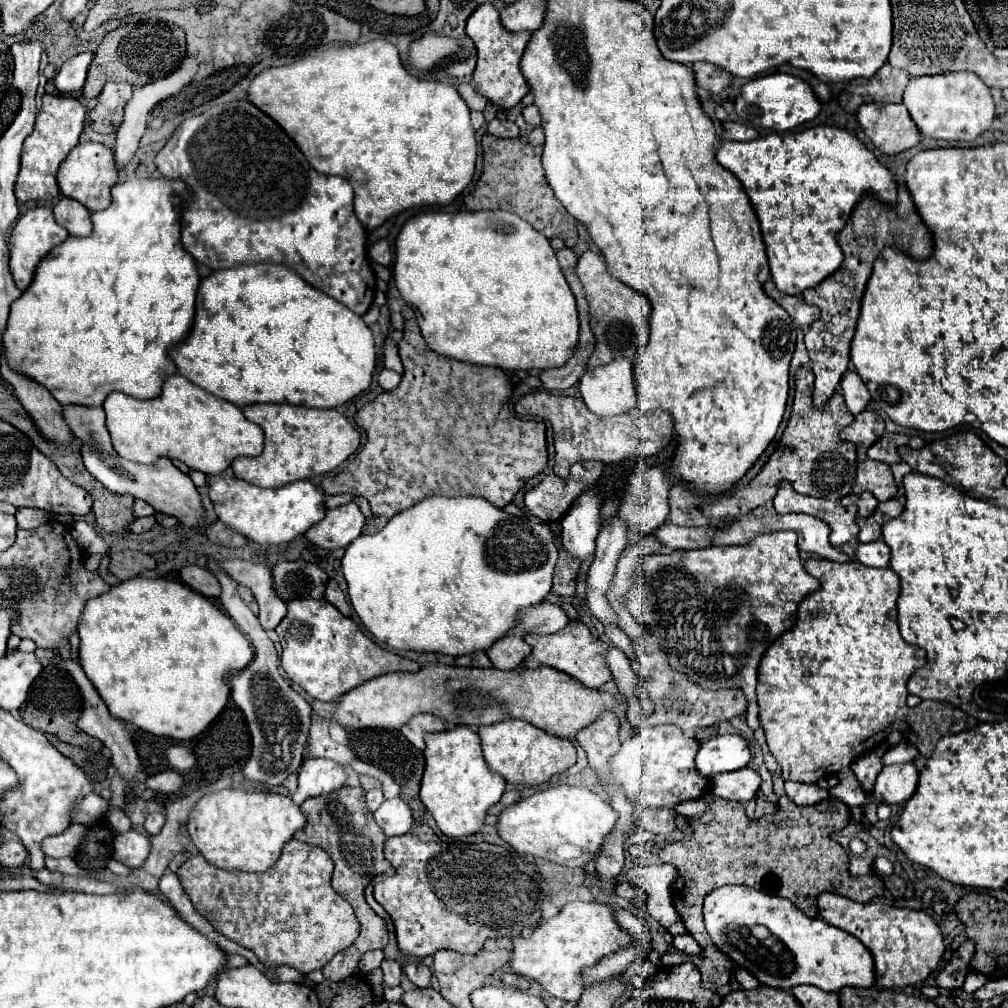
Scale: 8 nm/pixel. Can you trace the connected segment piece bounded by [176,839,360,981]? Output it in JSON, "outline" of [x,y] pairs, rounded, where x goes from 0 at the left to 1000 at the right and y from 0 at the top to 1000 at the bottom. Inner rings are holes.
{"outline":[[[294,832],[286,834],[280,842],[280,850],[260,866],[242,866],[242,864],[222,864],[208,858],[198,846],[188,850],[179,862],[177,872],[188,890],[192,902],[222,930],[228,934],[252,943],[256,953],[264,959],[264,969],[274,973],[268,961],[278,957],[292,959],[300,967],[306,967],[312,961],[319,961],[333,945],[341,943],[349,938],[357,926],[357,918],[353,908],[343,892],[339,892],[327,878],[331,864],[331,856],[327,848],[306,836],[298,836]]]}

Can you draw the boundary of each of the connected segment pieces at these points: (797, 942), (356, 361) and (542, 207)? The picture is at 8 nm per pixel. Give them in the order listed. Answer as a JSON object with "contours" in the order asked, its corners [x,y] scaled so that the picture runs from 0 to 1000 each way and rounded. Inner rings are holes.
{"contours":[[[[716,878],[698,890],[698,918],[708,939],[722,947],[730,957],[742,961],[756,977],[786,981],[790,977],[810,977],[817,983],[833,983],[835,979],[865,979],[867,953],[863,943],[843,926],[825,920],[817,912],[804,912],[784,892],[764,888],[740,878]]],[[[272,261],[236,263],[202,275],[188,332],[167,350],[183,374],[236,404],[250,400],[335,404],[365,386],[373,364],[371,334],[359,314],[304,283],[290,267]]],[[[490,134],[478,136],[478,150],[480,150],[480,166],[474,182],[460,197],[464,209],[476,207],[502,207],[524,219],[532,229],[542,235],[556,235],[562,245],[569,245],[573,237],[571,219],[562,211],[556,199],[550,195],[548,186],[544,184],[538,168],[538,146],[524,144],[522,136],[512,138],[496,138]]]]}

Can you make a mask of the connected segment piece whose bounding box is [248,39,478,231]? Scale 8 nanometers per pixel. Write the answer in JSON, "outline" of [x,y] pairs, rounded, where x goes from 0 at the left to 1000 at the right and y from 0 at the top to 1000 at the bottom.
{"outline":[[[373,39],[373,41],[365,41],[361,45],[343,45],[343,47],[327,47],[317,55],[312,57],[304,57],[298,61],[292,61],[288,64],[282,66],[268,66],[262,68],[258,74],[252,76],[250,84],[246,86],[246,98],[250,104],[254,104],[260,112],[268,114],[282,130],[284,134],[296,144],[296,148],[302,152],[304,160],[321,174],[337,174],[337,176],[345,176],[349,178],[349,188],[351,188],[351,211],[357,217],[357,221],[365,227],[371,229],[373,225],[377,225],[385,215],[395,213],[401,207],[413,207],[413,205],[425,205],[425,203],[444,203],[450,199],[452,193],[456,193],[464,182],[468,180],[470,174],[470,166],[472,166],[472,136],[470,136],[470,128],[466,124],[466,108],[462,104],[462,100],[456,96],[456,92],[452,90],[452,86],[448,86],[446,82],[429,82],[429,80],[419,80],[409,76],[395,55],[395,49],[381,39]]]}

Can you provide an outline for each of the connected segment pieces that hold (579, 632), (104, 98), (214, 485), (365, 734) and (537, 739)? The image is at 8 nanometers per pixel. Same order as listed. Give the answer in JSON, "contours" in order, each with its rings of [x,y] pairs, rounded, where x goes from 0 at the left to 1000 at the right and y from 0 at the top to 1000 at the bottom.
{"contours":[[[[563,616],[563,620],[560,624],[556,624],[554,628],[548,628],[548,630],[522,630],[520,636],[528,642],[526,650],[520,654],[522,662],[544,660],[544,662],[550,662],[550,664],[556,664],[556,666],[567,670],[569,674],[573,674],[575,678],[579,678],[581,682],[587,682],[587,684],[593,684],[601,676],[607,674],[607,668],[601,660],[603,640],[595,634],[589,634],[585,630],[583,622],[575,616]]],[[[107,82],[97,94],[97,104],[87,110],[85,122],[97,132],[113,132],[121,122],[125,100],[131,96],[131,86],[125,82]]],[[[214,471],[208,475],[208,495],[218,517],[244,531],[248,537],[260,541],[278,541],[290,537],[292,533],[304,529],[323,509],[321,489],[304,475],[292,477],[284,483],[266,485],[244,479],[230,471]]],[[[359,723],[359,725],[349,725],[349,727],[345,727],[345,733],[347,733],[347,743],[355,749],[355,753],[377,761],[379,765],[383,765],[383,767],[387,767],[391,771],[391,775],[397,779],[397,791],[407,799],[413,816],[417,816],[421,807],[423,807],[423,803],[421,803],[421,799],[419,799],[419,795],[415,791],[417,771],[421,767],[419,745],[411,743],[407,739],[407,735],[403,735],[399,731],[399,727],[393,725],[393,723]]],[[[500,713],[488,719],[480,719],[474,723],[474,729],[478,733],[484,761],[510,779],[538,779],[548,769],[558,767],[571,757],[571,743],[563,733],[544,729],[542,725],[536,725],[518,713]]]]}

